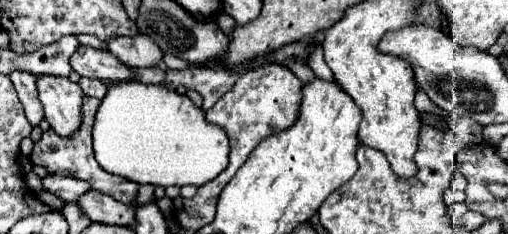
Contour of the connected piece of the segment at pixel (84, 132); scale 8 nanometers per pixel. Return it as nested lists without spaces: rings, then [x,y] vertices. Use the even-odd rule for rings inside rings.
[[[84,96],[84,106],[82,106],[84,120],[82,120],[80,130],[72,138],[60,138],[58,134],[54,134],[54,130],[44,132],[44,136],[34,144],[30,160],[36,166],[44,166],[50,174],[62,174],[62,176],[72,176],[72,178],[78,178],[78,180],[86,180],[86,182],[92,184],[94,190],[98,190],[102,194],[108,194],[108,196],[112,196],[118,202],[132,204],[136,194],[138,194],[140,184],[134,184],[134,182],[128,182],[126,178],[120,178],[120,176],[104,172],[98,166],[96,158],[94,158],[94,152],[92,152],[92,124],[94,124],[94,114],[96,114],[98,106],[100,106],[98,98]]]

